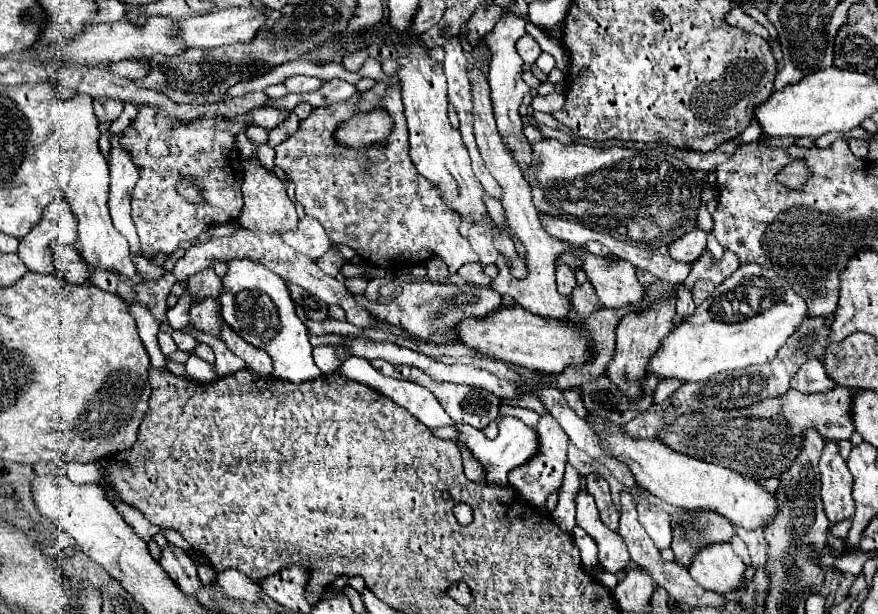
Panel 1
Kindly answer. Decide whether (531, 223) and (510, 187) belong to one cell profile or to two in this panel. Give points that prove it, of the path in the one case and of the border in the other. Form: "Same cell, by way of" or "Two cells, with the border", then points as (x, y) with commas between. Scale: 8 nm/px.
Same cell, by way of (527, 209), (514, 189)

